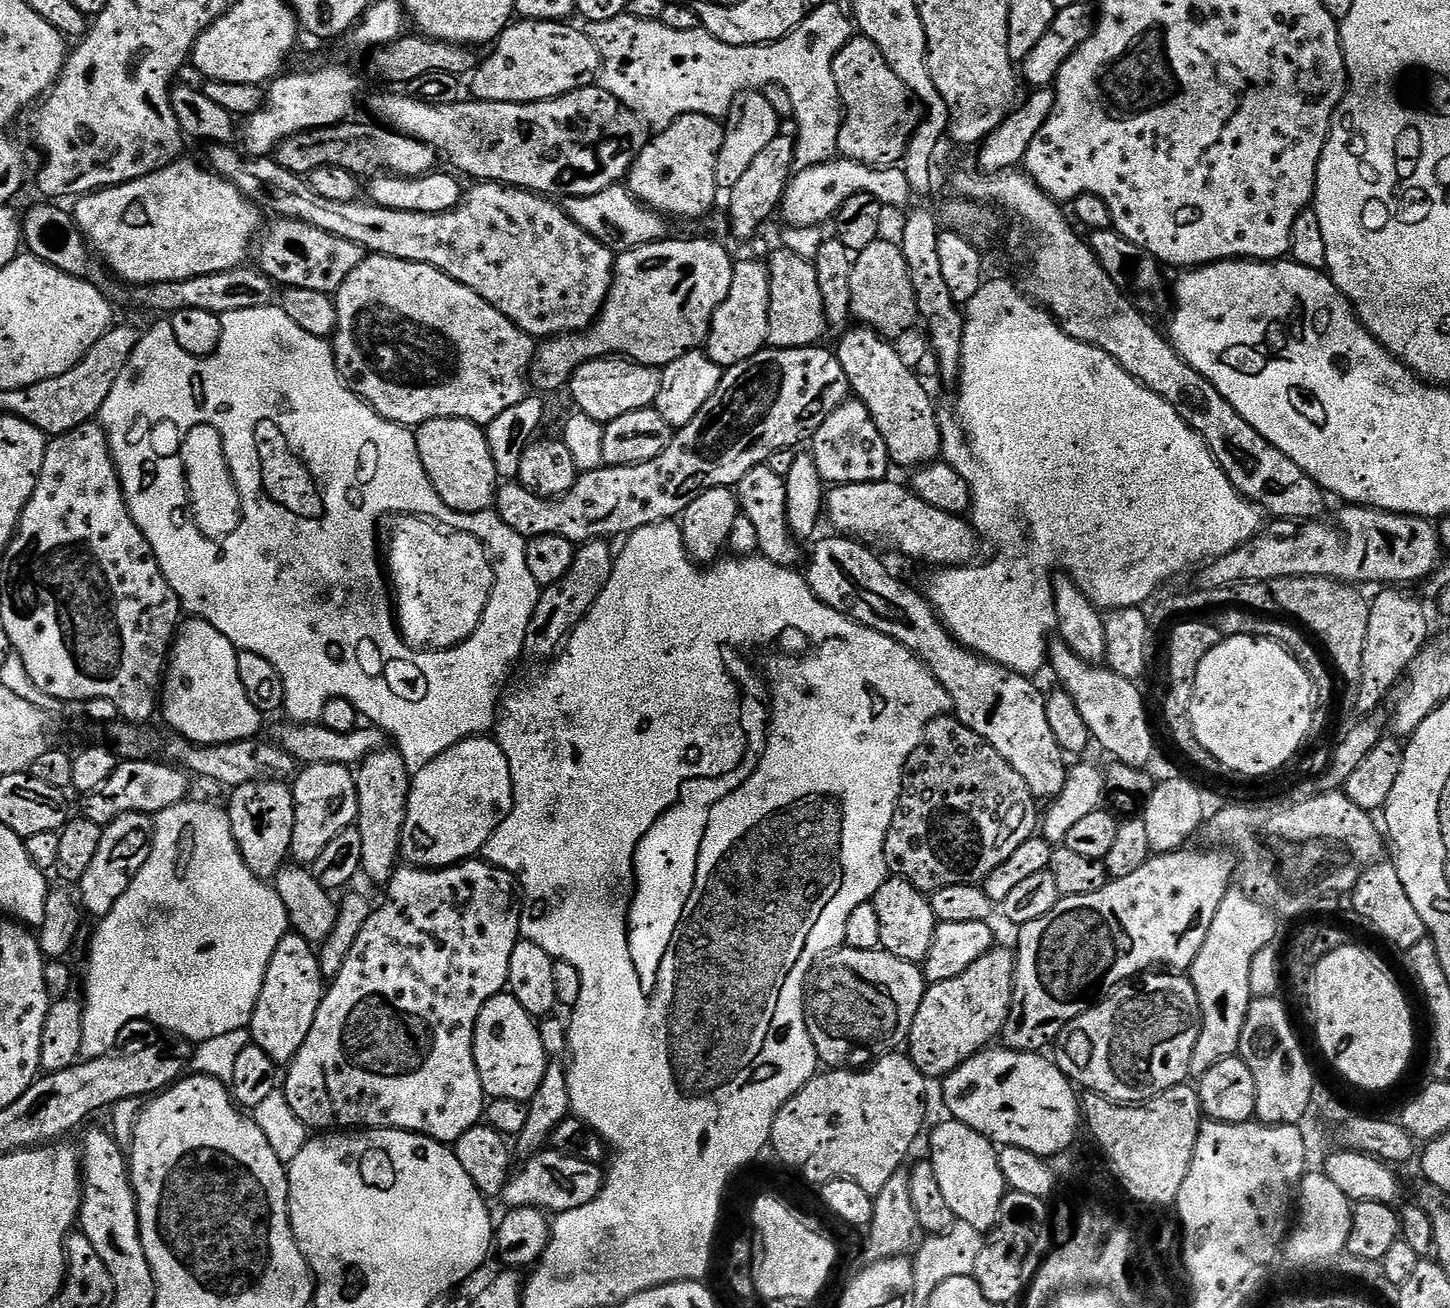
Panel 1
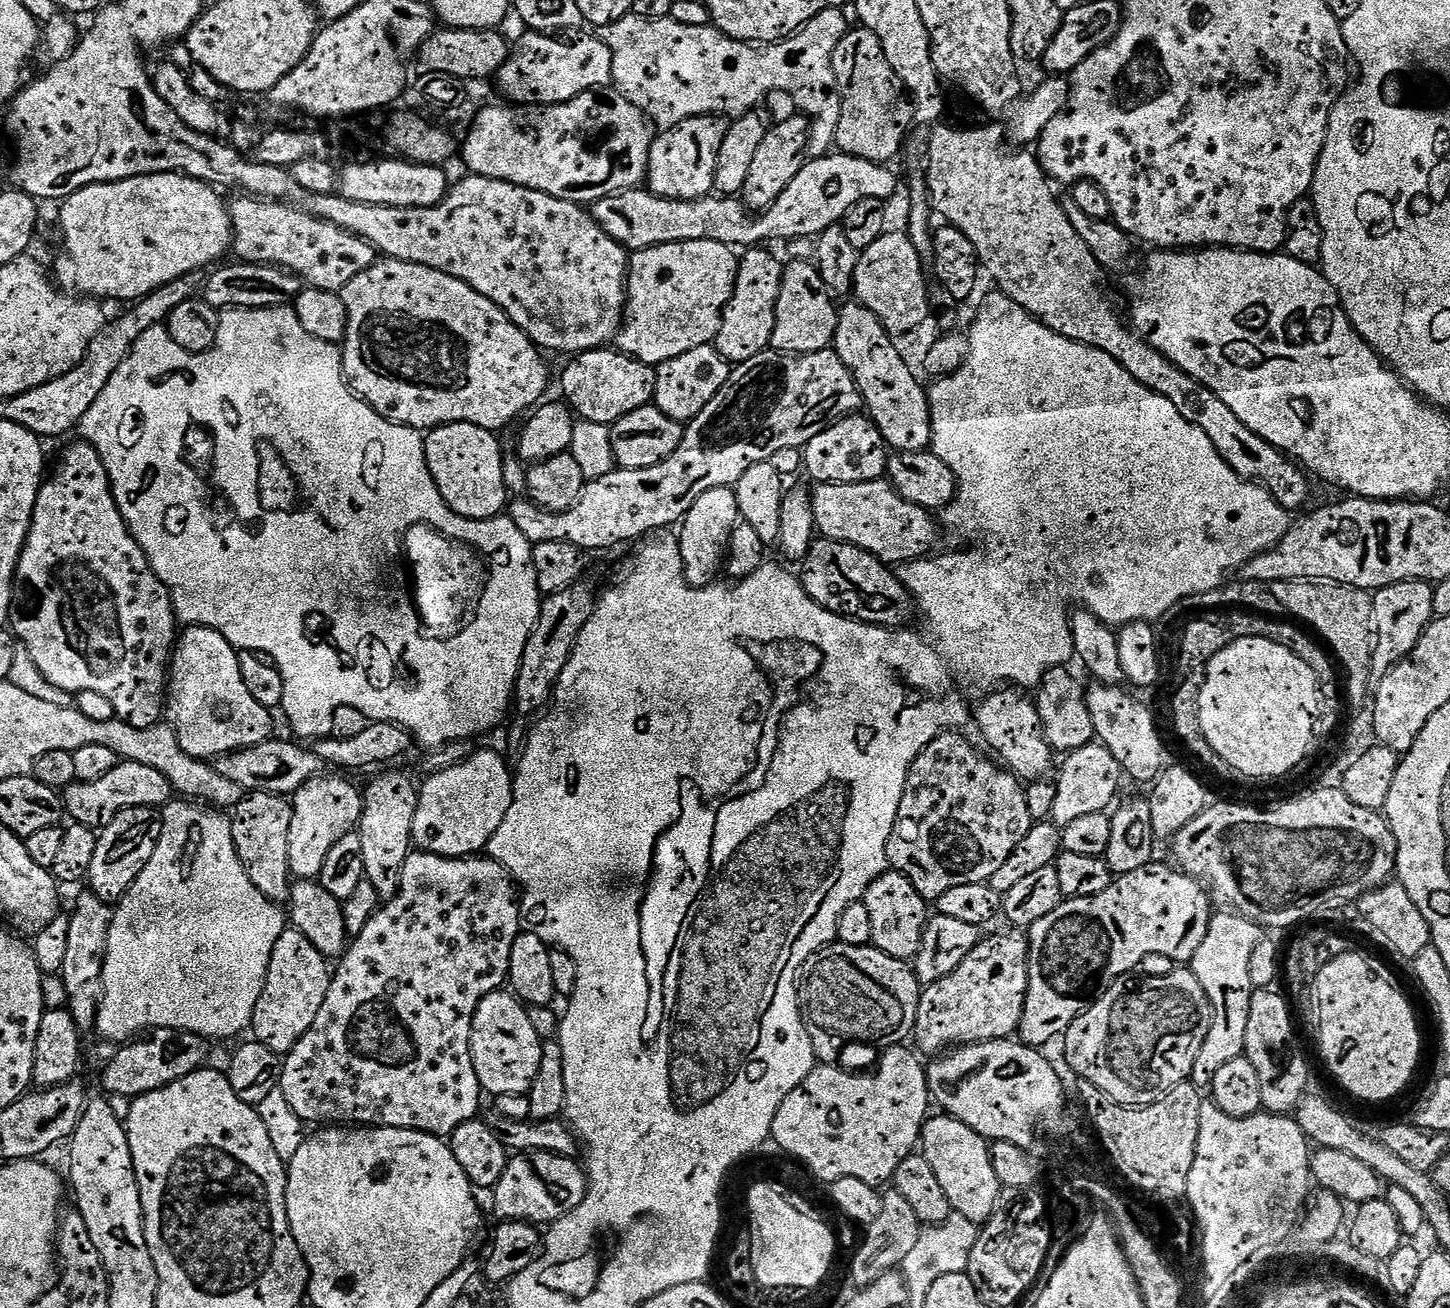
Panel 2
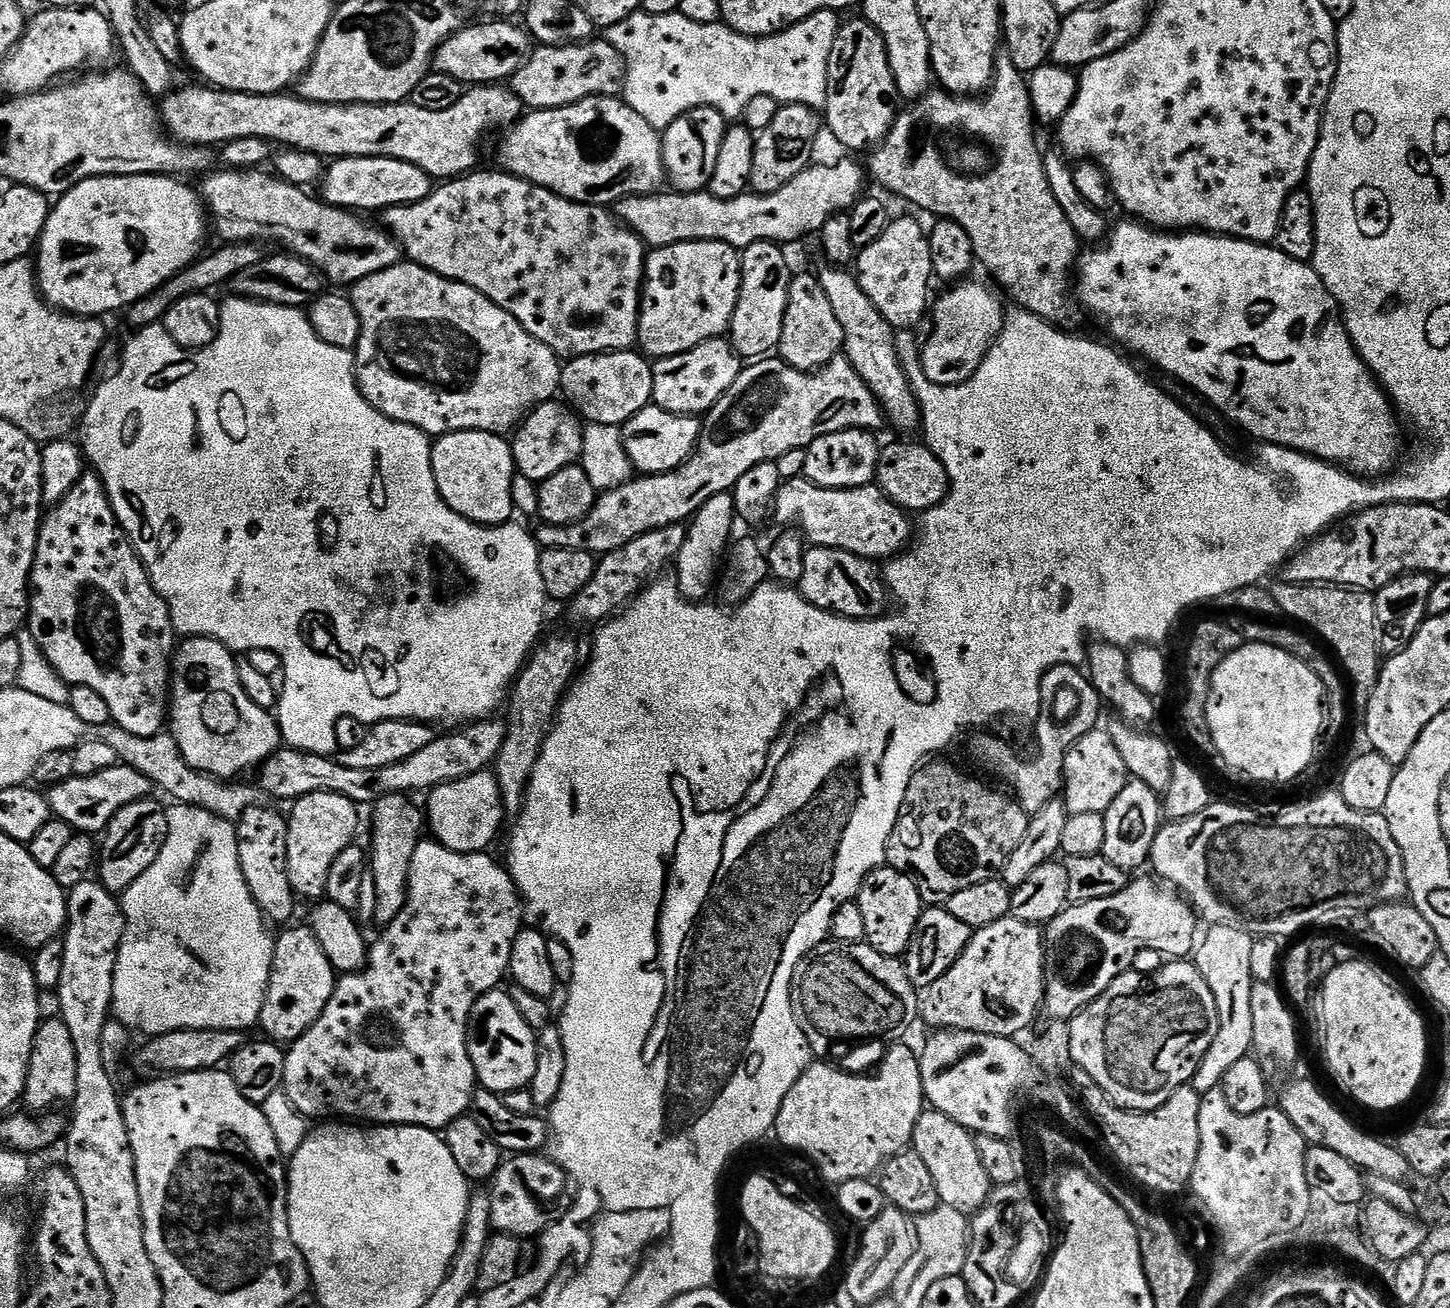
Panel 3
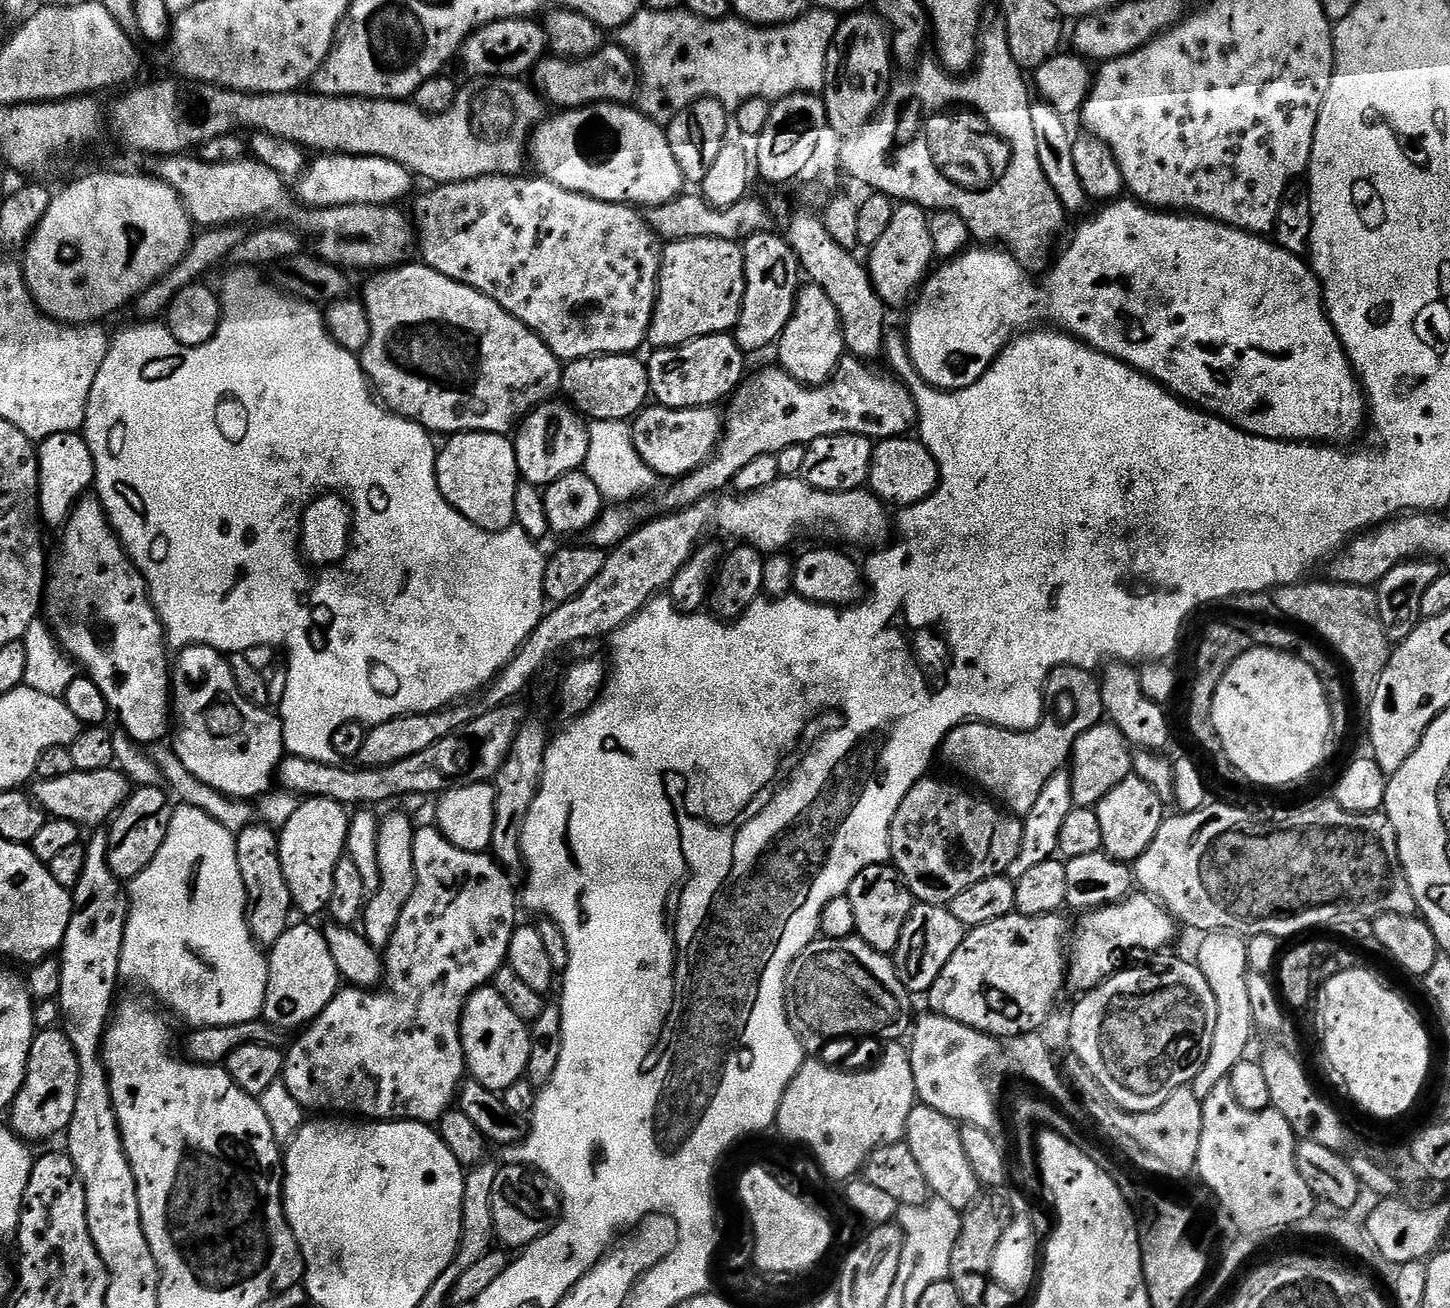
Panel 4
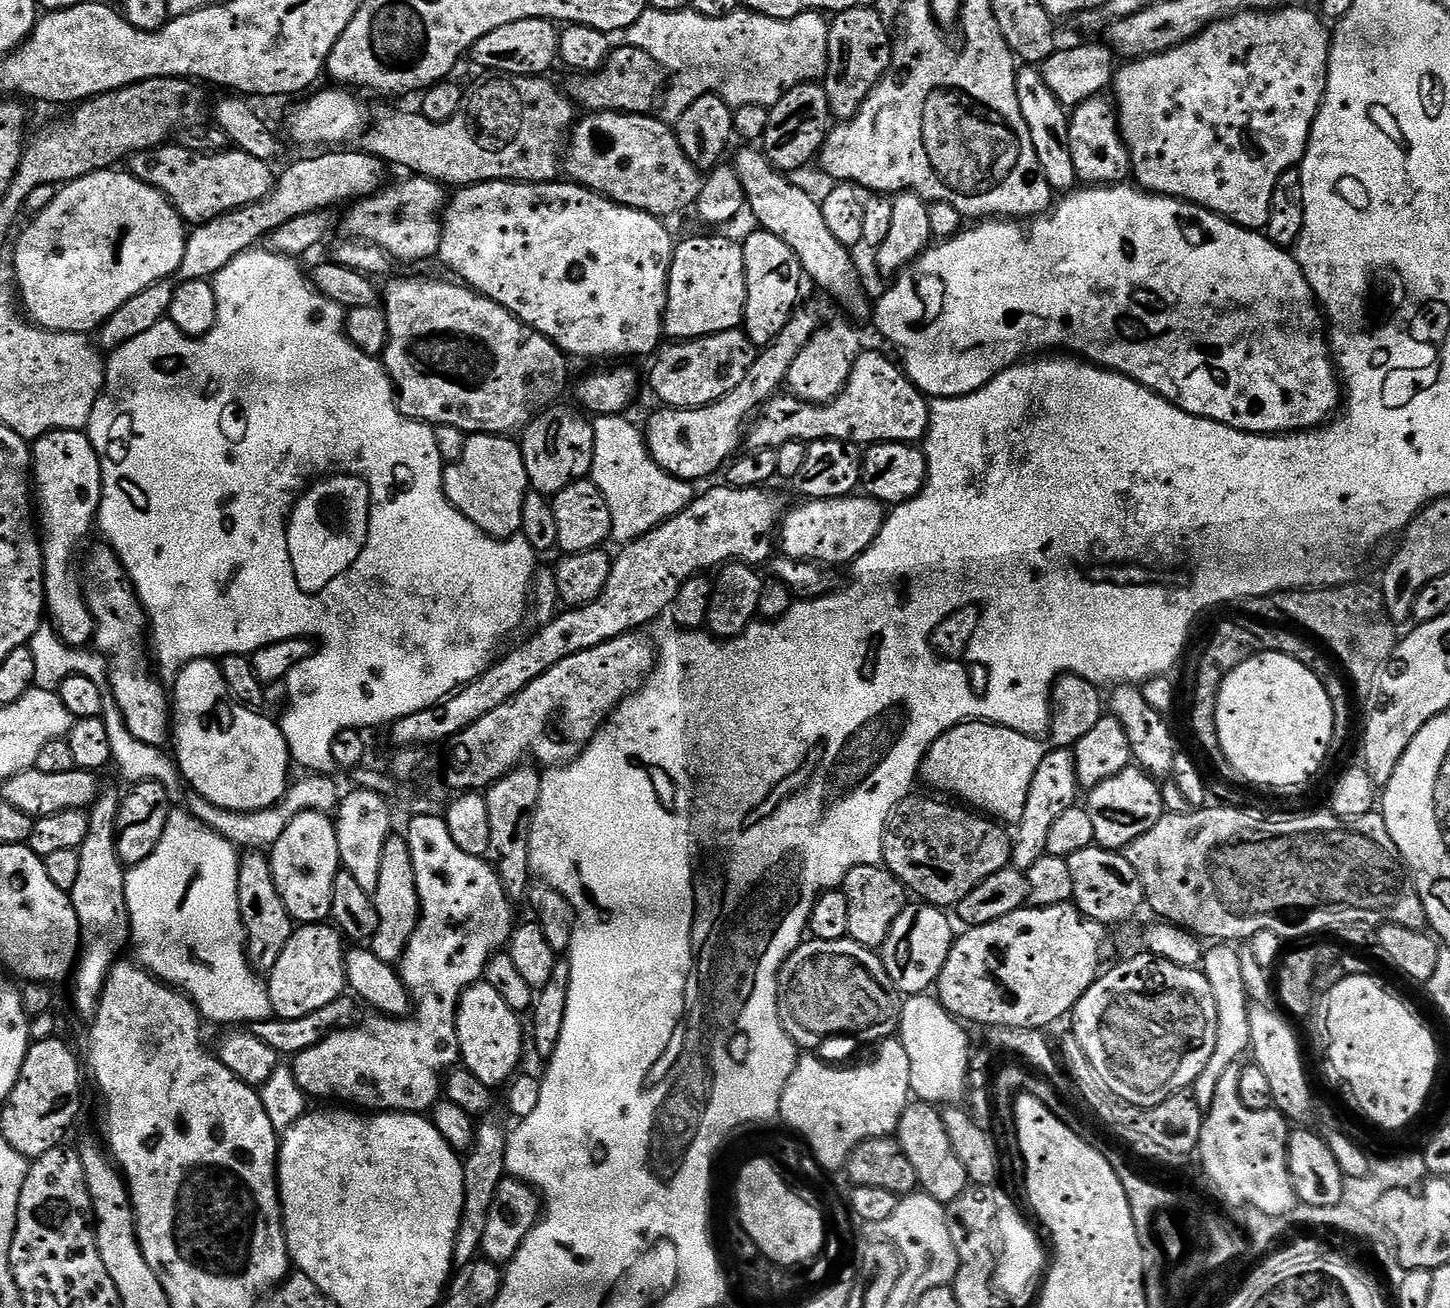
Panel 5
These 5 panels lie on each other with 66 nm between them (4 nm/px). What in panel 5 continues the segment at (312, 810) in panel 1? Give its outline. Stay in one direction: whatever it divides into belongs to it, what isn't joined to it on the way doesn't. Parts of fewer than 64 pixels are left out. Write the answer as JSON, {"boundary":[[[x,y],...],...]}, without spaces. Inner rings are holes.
{"boundary":[[[327,812],[298,814],[283,828],[276,838],[276,843],[271,845],[270,859],[274,886],[278,886],[278,894],[282,894],[282,902],[286,902],[286,910],[292,915],[293,921],[297,925],[325,923],[332,914],[334,878],[342,870],[335,819]]]}

